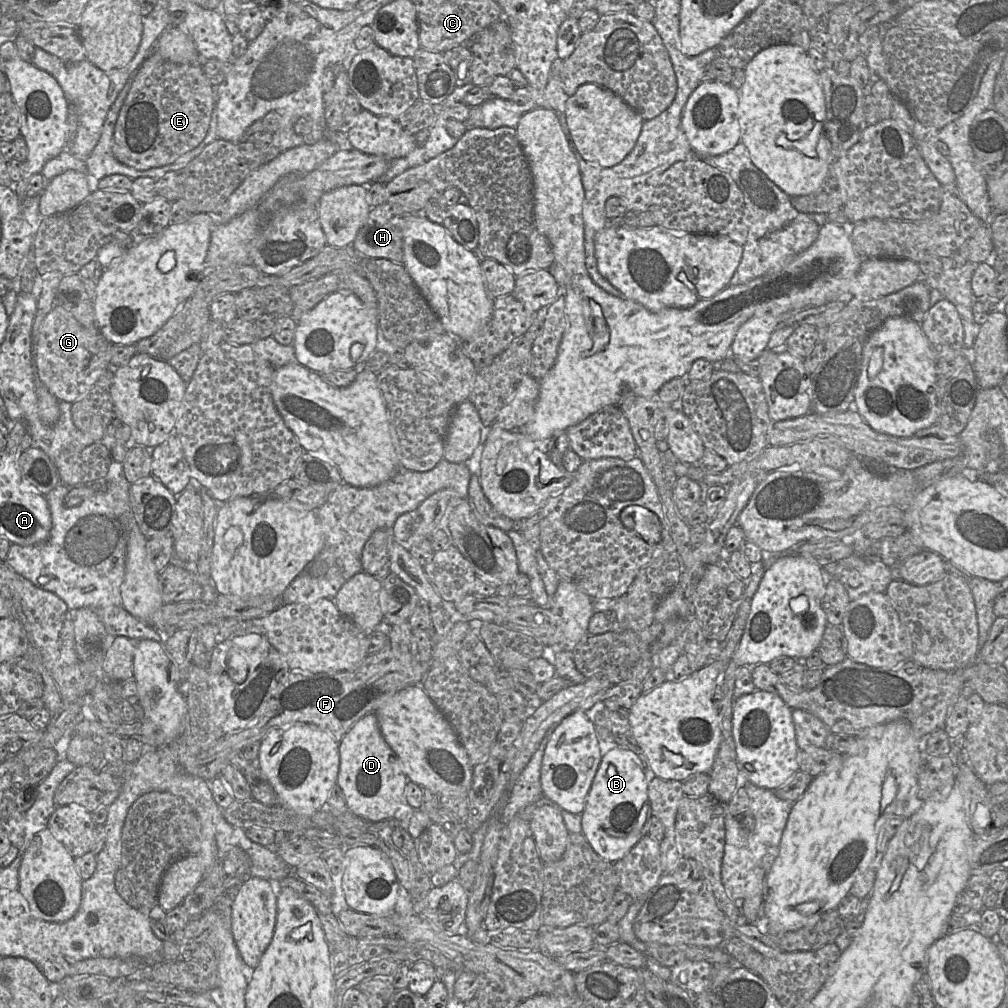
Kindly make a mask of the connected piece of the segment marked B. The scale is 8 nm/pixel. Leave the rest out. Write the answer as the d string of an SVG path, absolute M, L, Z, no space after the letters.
M617 747L602 757L582 812L582 834L607 862L615 863L622 859L647 835L652 817L648 784L643 764L631 750Z

